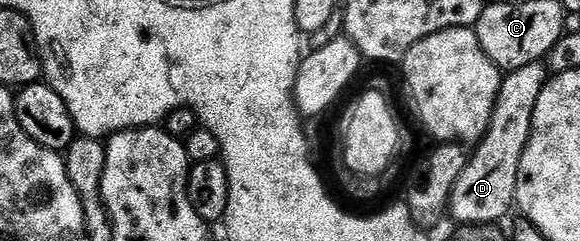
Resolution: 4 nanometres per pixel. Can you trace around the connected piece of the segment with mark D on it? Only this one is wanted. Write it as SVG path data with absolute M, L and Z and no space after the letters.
M542 61L509 72L501 82L495 111L488 131L475 146L473 157L461 168L449 212L456 215L506 215L515 206L518 167L532 132L533 113L542 89L548 83L550 70Z

